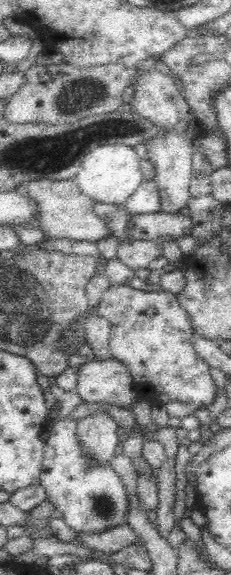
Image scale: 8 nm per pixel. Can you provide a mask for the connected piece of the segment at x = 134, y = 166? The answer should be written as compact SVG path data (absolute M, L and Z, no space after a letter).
M124 144L96 146L84 156L74 180L82 193L96 202L122 205L143 182L139 155L133 147Z

